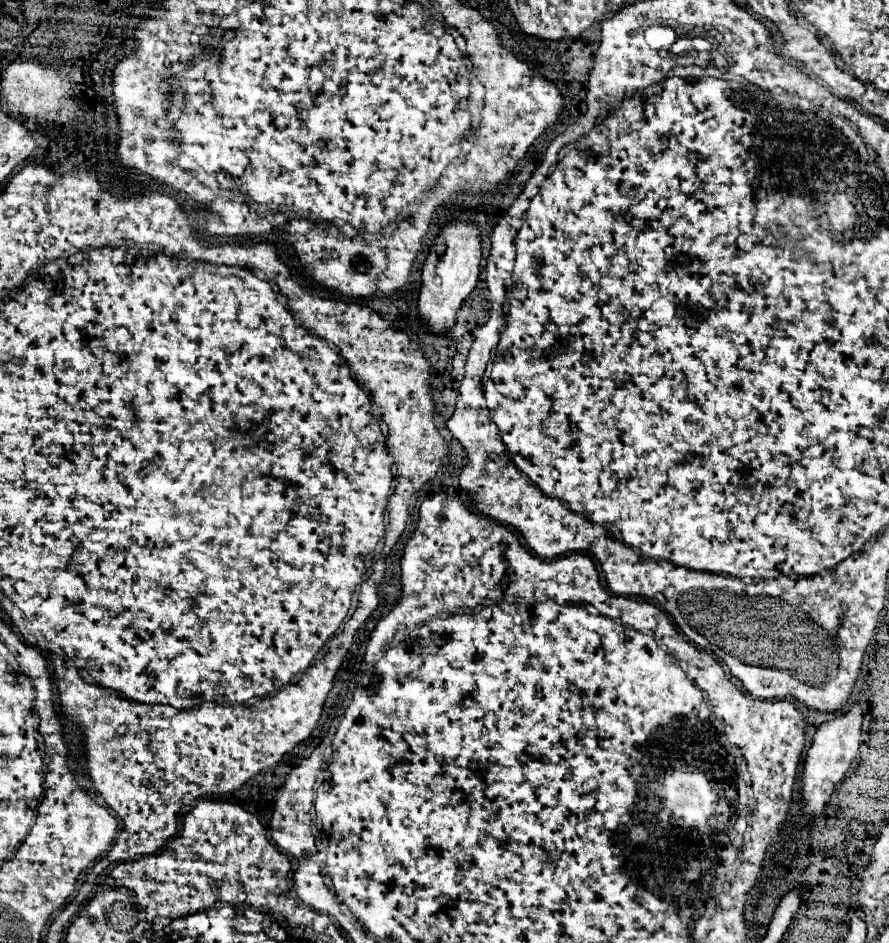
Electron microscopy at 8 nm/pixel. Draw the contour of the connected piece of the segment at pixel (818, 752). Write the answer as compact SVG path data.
M854 703L846 713L842 713L834 721L824 721L818 727L814 741L808 749L806 761L804 761L804 777L802 777L802 791L800 791L804 805L806 805L804 813L808 817L820 815L822 809L828 805L836 783L850 769L850 763L854 761L858 753L860 735L862 735L862 705L860 703Z

